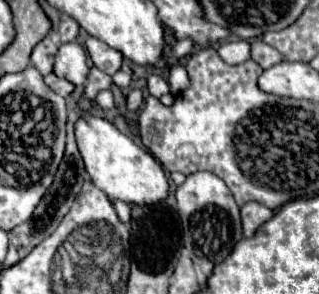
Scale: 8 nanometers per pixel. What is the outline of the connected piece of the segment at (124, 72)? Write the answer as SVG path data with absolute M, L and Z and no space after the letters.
M124 59L122 67L112 76L112 81L114 84L120 88L126 88L130 85L132 81L132 70L129 66L131 62L129 59Z

